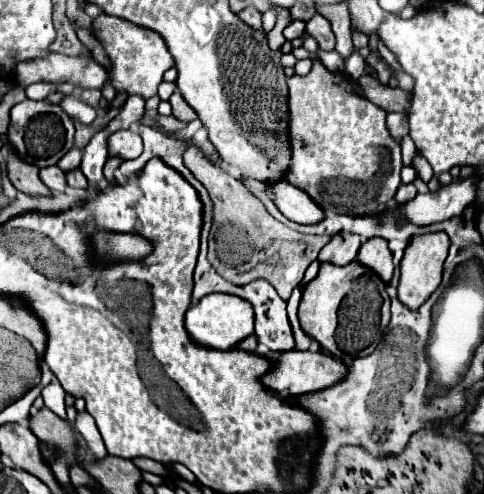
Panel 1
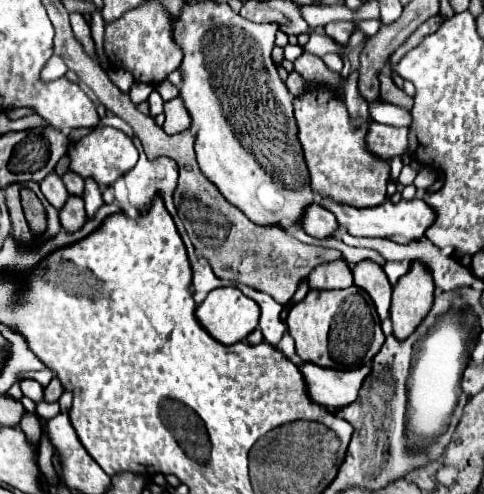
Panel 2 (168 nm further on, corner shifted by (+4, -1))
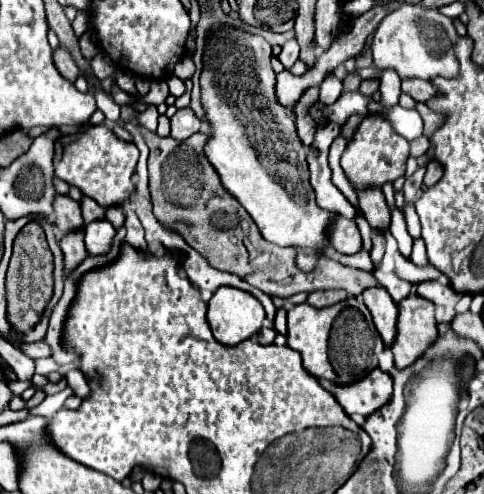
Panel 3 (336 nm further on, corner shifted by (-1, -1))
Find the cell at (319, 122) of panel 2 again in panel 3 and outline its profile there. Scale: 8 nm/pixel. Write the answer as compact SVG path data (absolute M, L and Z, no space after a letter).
M364 190L358 194L358 198L360 198L360 210L368 220L368 224L372 226L372 230L386 234L390 226L390 210L386 206L382 190Z

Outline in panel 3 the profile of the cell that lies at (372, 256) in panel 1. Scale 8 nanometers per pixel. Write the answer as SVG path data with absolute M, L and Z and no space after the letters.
M380 286L380 288L368 288L364 294L364 304L368 306L374 326L378 334L384 340L384 346L392 346L396 338L396 318L398 318L398 308L390 300L390 294Z

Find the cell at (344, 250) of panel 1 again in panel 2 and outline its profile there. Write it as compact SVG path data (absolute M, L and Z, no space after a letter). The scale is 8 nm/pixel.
M343 256L333 262L325 262L325 266L317 266L317 270L309 274L309 288L315 290L333 290L333 288L349 288L349 286L353 286L353 276Z

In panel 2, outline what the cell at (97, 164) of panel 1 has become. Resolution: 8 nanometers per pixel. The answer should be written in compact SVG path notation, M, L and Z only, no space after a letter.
M85 178L83 200L85 200L85 208L87 208L87 214L89 214L89 216L93 216L93 214L97 212L97 208L103 204L101 188L97 188L97 184L95 184L91 178Z

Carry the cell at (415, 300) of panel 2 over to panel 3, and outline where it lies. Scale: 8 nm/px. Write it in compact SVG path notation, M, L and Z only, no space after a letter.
M408 296L400 304L398 314L398 334L392 344L394 364L402 370L412 366L426 350L436 342L436 318L432 302L414 296Z

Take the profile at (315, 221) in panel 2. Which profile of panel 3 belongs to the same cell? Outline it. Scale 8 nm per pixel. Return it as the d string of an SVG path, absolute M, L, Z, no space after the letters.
M334 218L334 226L328 230L330 246L336 248L340 254L356 254L362 250L362 238L356 228L356 222L348 218Z

